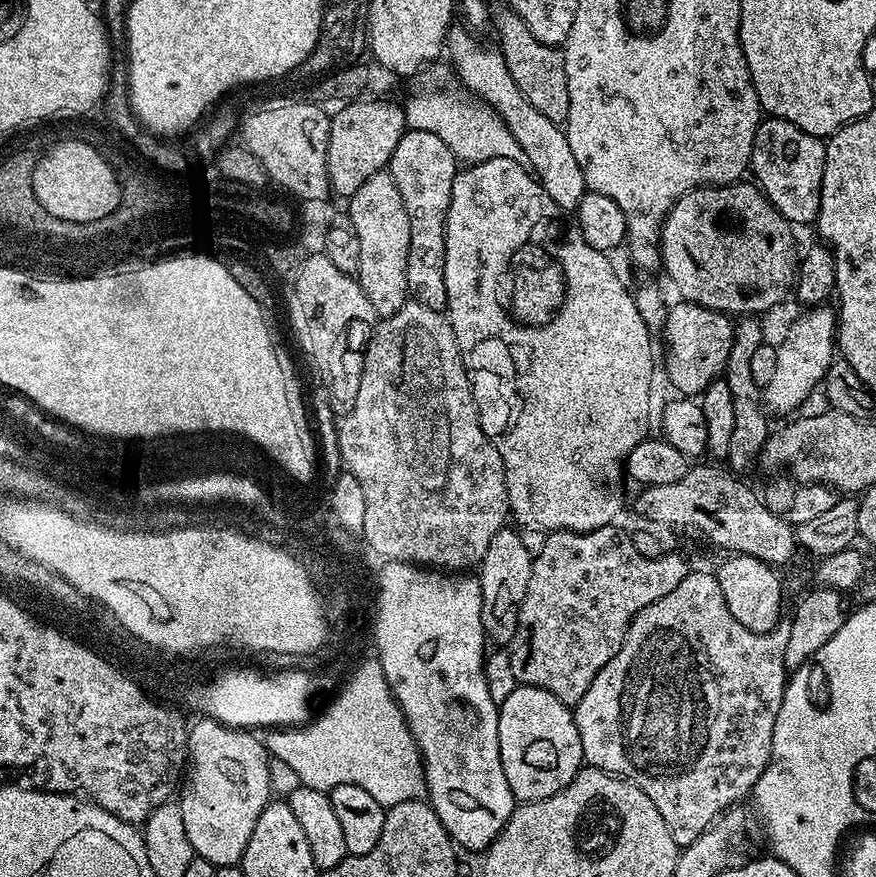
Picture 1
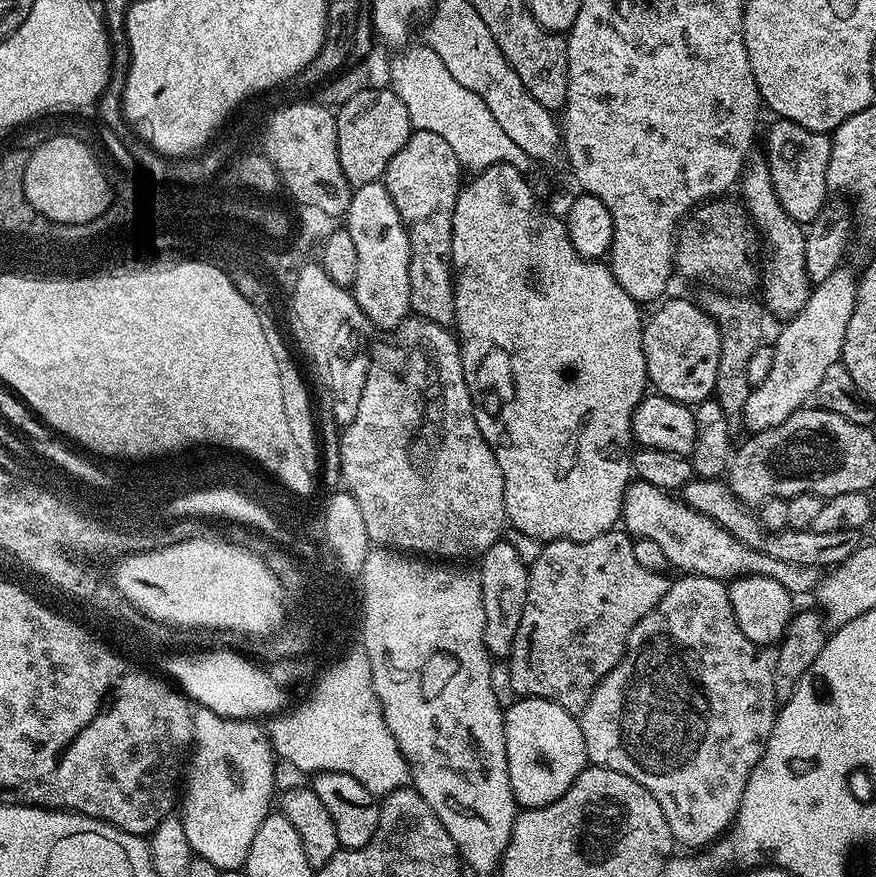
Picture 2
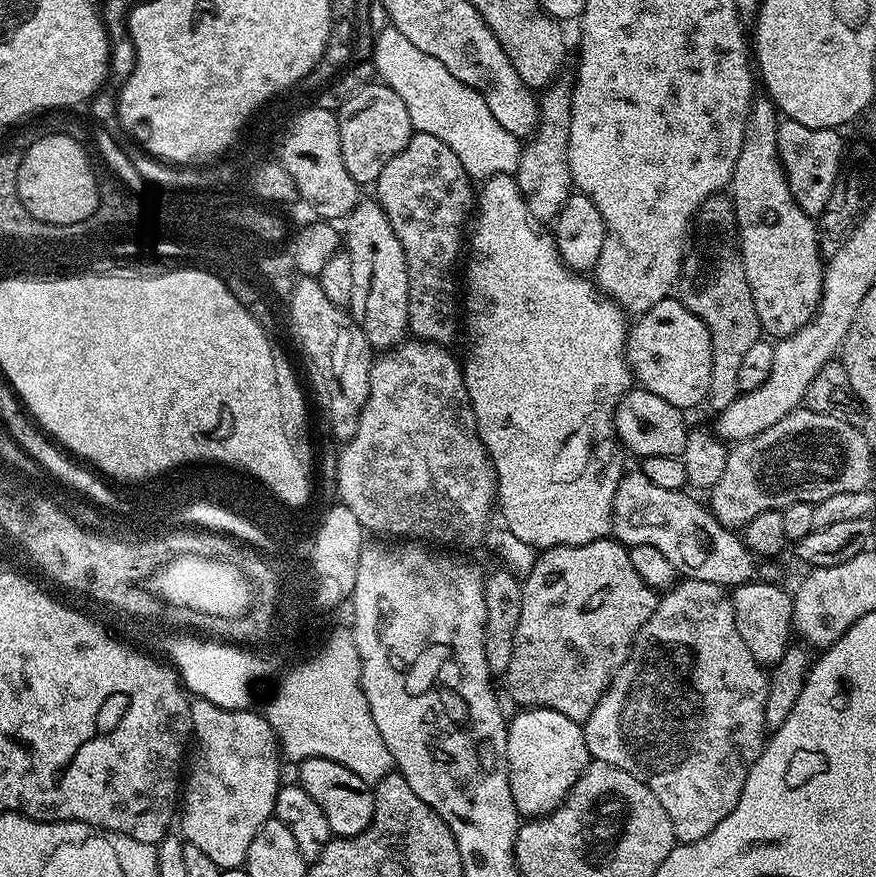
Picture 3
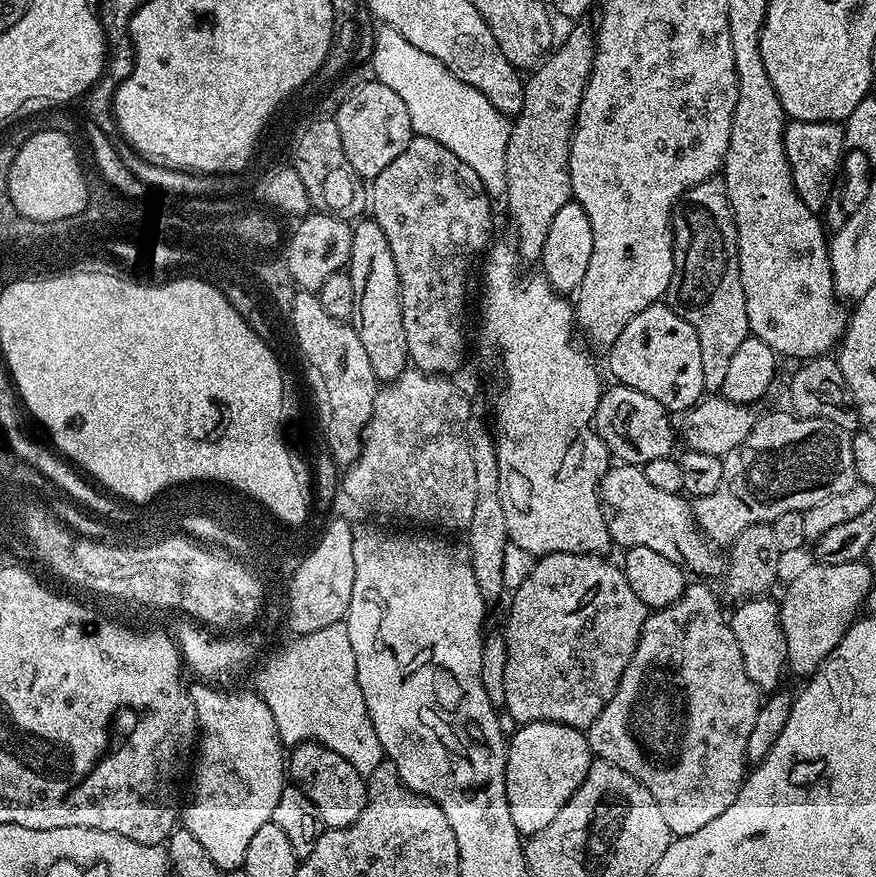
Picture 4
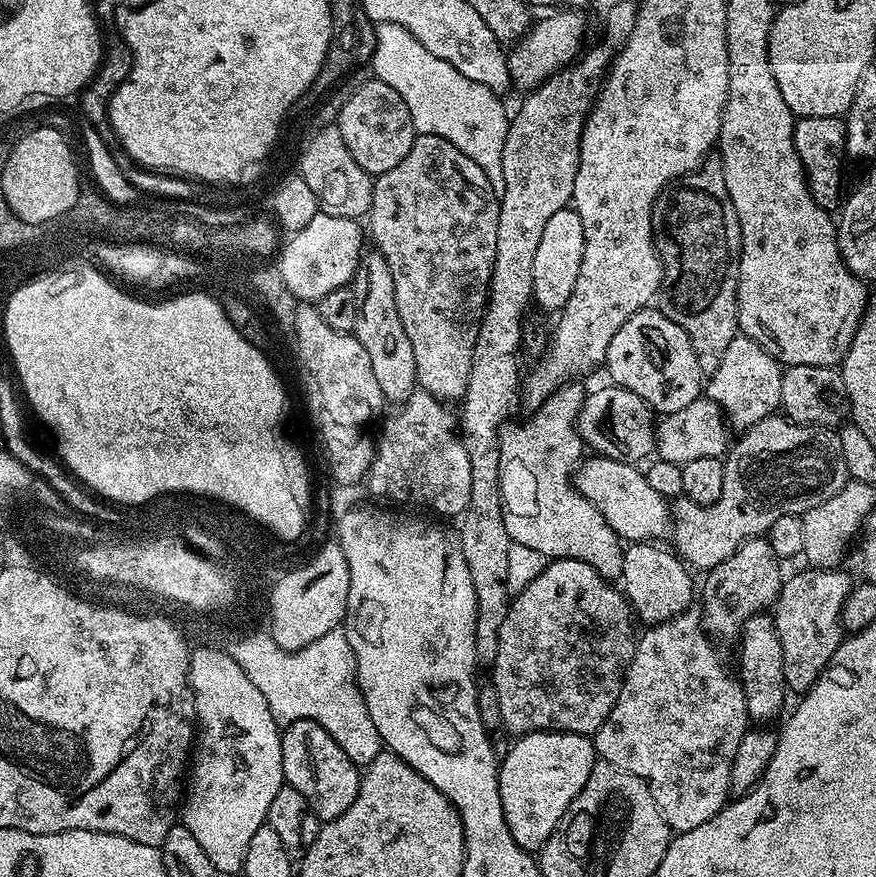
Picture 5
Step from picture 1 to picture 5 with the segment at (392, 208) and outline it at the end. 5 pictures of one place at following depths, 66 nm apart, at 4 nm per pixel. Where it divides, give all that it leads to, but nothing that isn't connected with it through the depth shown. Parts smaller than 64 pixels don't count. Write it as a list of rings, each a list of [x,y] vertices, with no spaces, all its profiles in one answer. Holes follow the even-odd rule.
[[[375,250],[365,251],[360,258],[356,278],[350,287],[357,300],[354,335],[358,338],[358,342],[362,342],[362,346],[366,346],[366,355],[370,357],[374,379],[378,381],[385,401],[403,402],[418,388],[414,350],[410,347],[410,338],[406,338],[402,318],[398,318],[398,306],[394,302],[394,278],[390,278],[390,268],[386,266],[386,258]]]

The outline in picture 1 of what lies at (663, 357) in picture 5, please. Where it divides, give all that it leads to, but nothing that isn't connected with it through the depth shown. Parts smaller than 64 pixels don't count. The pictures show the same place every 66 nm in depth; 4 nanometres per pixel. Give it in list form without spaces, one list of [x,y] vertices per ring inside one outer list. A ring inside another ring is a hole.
[[[679,303],[669,307],[662,329],[662,337],[668,343],[668,380],[680,391],[677,393],[696,398],[727,369],[734,324],[723,312],[697,304]]]

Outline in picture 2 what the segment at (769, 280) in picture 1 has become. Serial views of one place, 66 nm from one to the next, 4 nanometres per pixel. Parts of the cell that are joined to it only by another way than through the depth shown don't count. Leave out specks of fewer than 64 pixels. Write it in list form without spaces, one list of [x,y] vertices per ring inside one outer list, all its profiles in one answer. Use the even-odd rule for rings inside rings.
[[[713,198],[692,209],[686,219],[679,225],[676,238],[676,263],[675,267],[688,280],[701,280],[704,286],[715,286],[719,291],[733,294],[748,294],[752,287],[759,285],[762,280],[761,273],[756,272],[756,264],[752,259],[756,251],[761,251],[762,237],[756,230],[756,225],[748,217],[748,210],[743,203],[736,204],[729,198]]]

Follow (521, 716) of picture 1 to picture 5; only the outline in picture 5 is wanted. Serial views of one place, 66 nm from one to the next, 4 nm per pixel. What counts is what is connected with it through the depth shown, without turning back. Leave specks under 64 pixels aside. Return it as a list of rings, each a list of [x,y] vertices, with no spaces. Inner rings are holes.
[[[532,732],[515,743],[499,761],[502,810],[514,842],[535,853],[552,837],[564,811],[586,786],[598,759],[596,745],[573,732]]]

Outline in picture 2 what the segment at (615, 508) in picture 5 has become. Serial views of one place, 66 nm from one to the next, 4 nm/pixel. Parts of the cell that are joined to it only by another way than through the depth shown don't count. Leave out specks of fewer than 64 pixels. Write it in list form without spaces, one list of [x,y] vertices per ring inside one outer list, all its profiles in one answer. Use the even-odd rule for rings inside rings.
[[[633,479],[624,491],[622,524],[633,537],[650,539],[662,546],[662,551],[672,568],[694,576],[714,578],[721,582],[731,582],[740,576],[765,576],[774,578],[781,586],[793,594],[811,593],[820,587],[821,569],[814,566],[798,566],[798,562],[782,562],[782,558],[770,558],[770,554],[759,552],[757,548],[738,542],[722,526],[718,526],[709,516],[694,510],[683,499],[650,486],[650,482]]]

